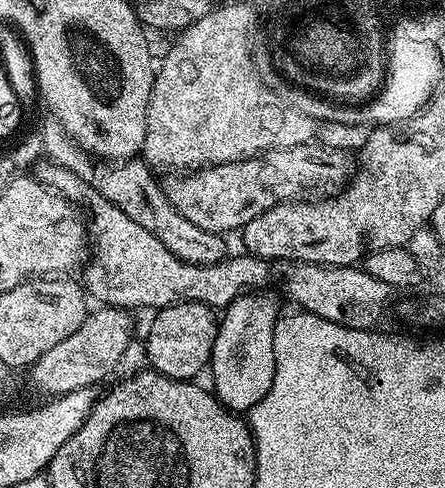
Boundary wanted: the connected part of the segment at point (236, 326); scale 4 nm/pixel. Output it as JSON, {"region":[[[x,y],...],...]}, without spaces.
{"region":[[[263,290],[248,291],[246,294],[238,296],[230,306],[222,309],[221,319],[218,321],[217,338],[213,342],[211,351],[209,373],[211,372],[211,380],[215,383],[213,391],[219,399],[219,403],[228,412],[236,414],[250,413],[257,406],[257,402],[261,402],[261,398],[265,398],[265,394],[269,394],[269,386],[273,386],[273,374],[275,373],[273,330],[275,323],[279,321],[281,309],[273,297],[266,296],[265,293],[259,291]]]}

